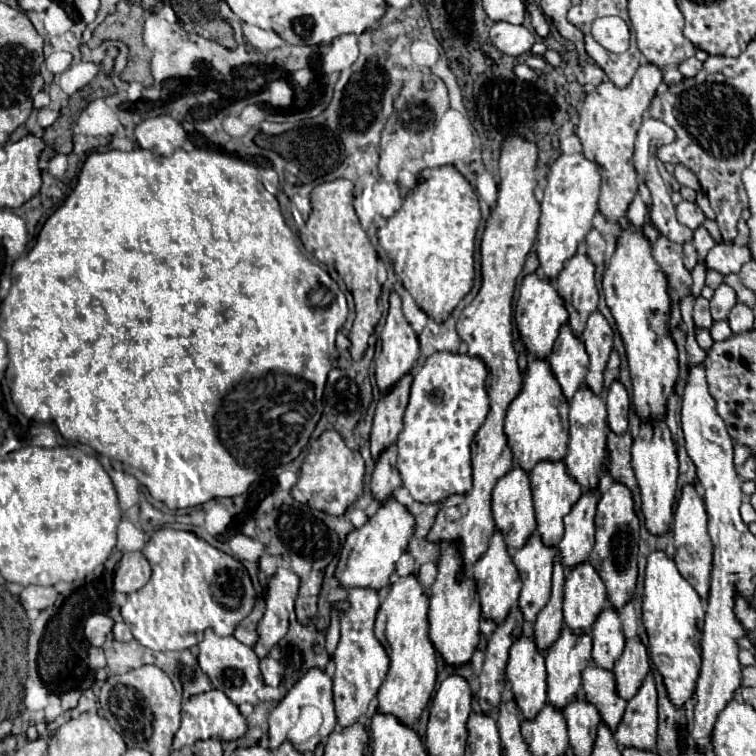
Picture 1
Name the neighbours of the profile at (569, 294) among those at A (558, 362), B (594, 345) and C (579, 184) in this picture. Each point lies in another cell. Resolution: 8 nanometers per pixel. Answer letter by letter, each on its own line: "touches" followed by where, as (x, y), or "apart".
A: touches (572, 330)
B: touches (586, 322)
C: touches (563, 265)

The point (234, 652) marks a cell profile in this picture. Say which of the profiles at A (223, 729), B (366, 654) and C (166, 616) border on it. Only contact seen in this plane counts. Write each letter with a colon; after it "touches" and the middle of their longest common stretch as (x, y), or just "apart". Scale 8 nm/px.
A: touches (226, 695)
B: apart
C: touches (215, 632)

